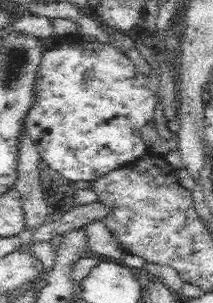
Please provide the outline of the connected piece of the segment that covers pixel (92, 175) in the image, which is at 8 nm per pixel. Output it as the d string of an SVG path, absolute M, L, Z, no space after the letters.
M82 39L48 49L40 64L36 103L26 116L25 133L30 136L41 161L60 176L79 185L95 183L100 177L146 155L142 134L148 125L154 125L159 135L159 142L150 147L151 153L164 156L170 151L179 150L177 136L154 115L158 95L150 90L148 82L130 58L106 42L92 43Z

